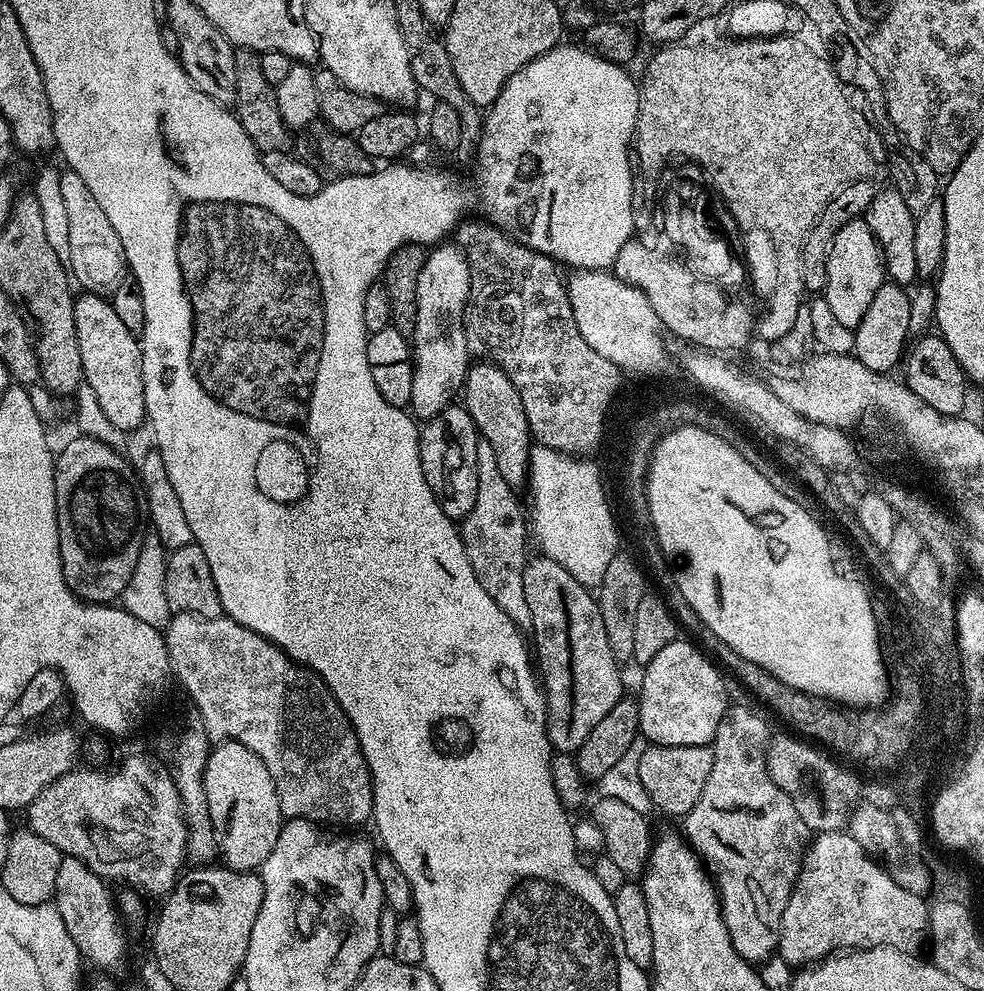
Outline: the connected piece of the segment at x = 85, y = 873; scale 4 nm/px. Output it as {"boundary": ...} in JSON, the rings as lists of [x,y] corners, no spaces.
{"boundary":[[[64,856],[58,866],[54,906],[58,914],[62,914],[62,922],[66,922],[66,930],[70,938],[74,938],[81,957],[100,968],[116,968],[128,952],[128,940],[120,929],[121,917],[118,915],[114,892],[112,896],[107,887],[111,888],[104,877],[94,874],[86,862],[73,856]]]}

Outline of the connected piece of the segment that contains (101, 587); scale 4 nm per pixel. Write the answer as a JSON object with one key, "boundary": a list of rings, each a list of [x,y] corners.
{"boundary":[[[76,437],[54,456],[56,521],[68,589],[90,604],[119,601],[149,531],[147,494],[137,469],[98,438]]]}

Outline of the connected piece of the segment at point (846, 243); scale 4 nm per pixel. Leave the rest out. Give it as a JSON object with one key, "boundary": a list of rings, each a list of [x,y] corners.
{"boundary":[[[867,219],[846,222],[846,226],[842,226],[838,234],[834,234],[832,244],[828,248],[826,286],[822,298],[830,302],[830,311],[842,321],[842,326],[855,330],[858,322],[862,322],[866,315],[866,309],[870,307],[874,294],[878,294],[885,282],[884,256]]]}

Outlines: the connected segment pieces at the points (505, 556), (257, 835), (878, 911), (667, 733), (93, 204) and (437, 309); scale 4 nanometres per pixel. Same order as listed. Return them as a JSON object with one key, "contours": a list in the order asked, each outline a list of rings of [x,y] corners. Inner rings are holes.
{"contours":[[[[477,439],[478,458],[478,494],[474,497],[474,510],[464,517],[459,525],[460,537],[466,546],[470,566],[478,574],[486,594],[506,610],[509,618],[518,625],[520,631],[528,634],[532,631],[532,615],[526,602],[526,590],[522,590],[522,574],[526,563],[524,547],[530,544],[530,528],[526,523],[526,512],[520,509],[520,500],[515,489],[502,478],[498,471],[498,462],[494,459],[494,450],[490,442]]],[[[221,740],[209,751],[204,771],[204,789],[218,848],[227,867],[256,872],[270,858],[282,827],[280,803],[270,770],[254,750],[237,740]]],[[[841,830],[838,832],[822,832],[819,833],[809,843],[804,850],[804,861],[800,864],[800,873],[796,879],[796,884],[792,887],[790,894],[790,902],[786,902],[786,910],[782,910],[782,926],[780,927],[780,946],[778,955],[782,957],[787,964],[791,966],[812,966],[817,962],[823,961],[825,958],[839,953],[841,950],[859,950],[862,948],[879,948],[887,946],[889,948],[898,948],[901,952],[909,954],[919,953],[920,943],[925,943],[928,933],[928,911],[929,905],[924,896],[910,894],[910,890],[906,890],[897,882],[895,875],[891,871],[886,872],[880,865],[875,864],[873,857],[865,848],[852,837],[851,832]]],[[[683,638],[671,640],[654,654],[654,658],[650,658],[648,664],[643,665],[644,677],[640,680],[638,695],[639,735],[649,745],[711,745],[722,718],[728,712],[728,688],[720,677],[721,669],[693,644]]],[[[61,171],[60,181],[66,215],[70,218],[70,258],[66,264],[70,269],[71,279],[79,287],[81,284],[84,292],[111,297],[112,292],[118,290],[118,286],[122,286],[122,282],[130,276],[122,238],[118,238],[114,226],[110,226],[110,218],[106,218],[106,213],[102,210],[102,205],[95,200],[94,194],[90,194],[86,182],[82,182],[78,174]]],[[[441,242],[428,252],[416,283],[416,321],[410,337],[410,347],[414,353],[414,390],[410,412],[421,421],[429,420],[449,407],[464,387],[464,375],[470,367],[464,311],[471,285],[463,248],[452,242]]]]}

